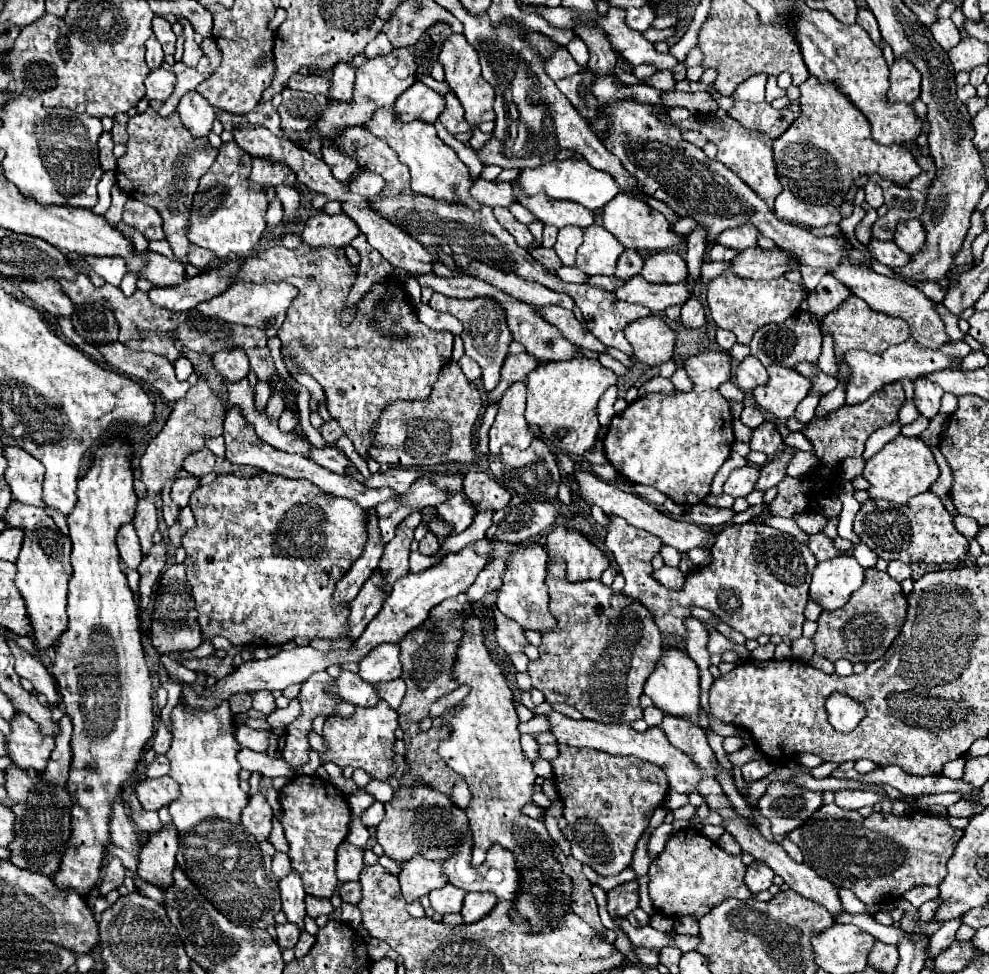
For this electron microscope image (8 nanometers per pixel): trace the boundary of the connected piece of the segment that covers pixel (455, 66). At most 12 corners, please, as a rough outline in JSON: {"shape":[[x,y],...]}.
{"shape":[[452,33],[438,61],[466,121],[494,121],[494,89],[478,53]]}

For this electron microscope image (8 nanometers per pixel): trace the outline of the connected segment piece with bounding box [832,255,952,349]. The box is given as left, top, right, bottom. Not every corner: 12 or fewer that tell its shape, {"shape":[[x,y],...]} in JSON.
{"shape":[[854,267],[832,271],[870,309],[900,317],[930,349],[952,339],[914,285]]}

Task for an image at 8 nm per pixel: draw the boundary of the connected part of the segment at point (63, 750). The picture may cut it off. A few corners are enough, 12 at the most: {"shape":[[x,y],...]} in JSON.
{"shape":[[62,717],[60,737],[44,779],[64,785],[70,771],[72,721]]}

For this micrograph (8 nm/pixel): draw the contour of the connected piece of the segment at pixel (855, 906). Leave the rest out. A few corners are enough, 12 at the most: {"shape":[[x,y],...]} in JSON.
{"shape":[[838,889],[842,907],[850,913],[866,913],[866,905],[850,891]]}

